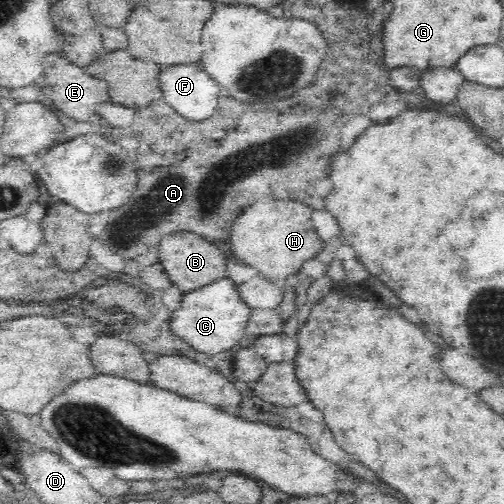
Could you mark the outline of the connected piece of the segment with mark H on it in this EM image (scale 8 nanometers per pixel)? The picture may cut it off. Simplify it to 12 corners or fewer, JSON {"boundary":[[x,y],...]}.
{"boundary":[[254,202],[232,226],[240,261],[282,283],[328,244],[302,202]]}

